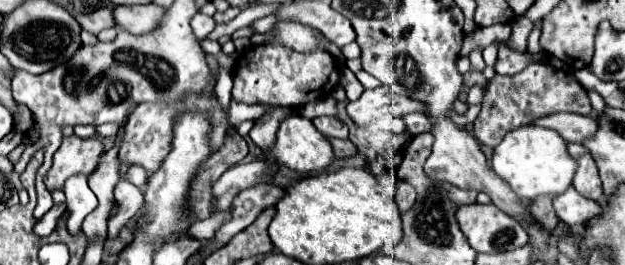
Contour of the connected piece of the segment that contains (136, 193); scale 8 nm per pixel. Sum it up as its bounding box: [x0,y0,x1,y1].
[107,181,144,239]

